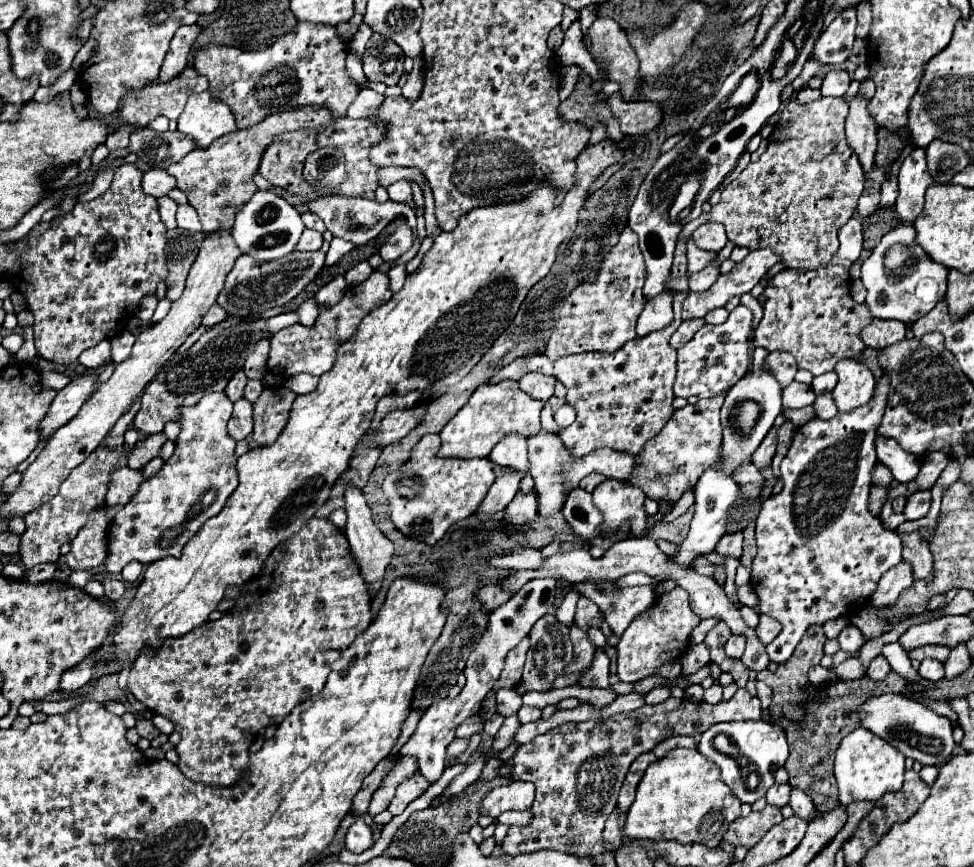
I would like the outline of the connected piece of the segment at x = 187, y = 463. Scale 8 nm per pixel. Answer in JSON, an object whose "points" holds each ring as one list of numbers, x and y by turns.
{"points":[[210,392,206,394,198,404,194,406,180,406,180,434,174,440,174,454,162,464,156,476,144,480,138,486,138,492,130,498,128,504,124,504,114,522,110,524,110,546,108,546,108,560,106,560,106,572,116,574,120,572,130,560,138,562,156,562,166,556,178,558,190,536,194,536,200,526,218,514,222,506,226,504,228,496,236,490,238,486,238,476,236,476,236,456,234,456,234,446,236,442,230,440,226,422,230,420,232,414,232,402,226,396,226,392]]}

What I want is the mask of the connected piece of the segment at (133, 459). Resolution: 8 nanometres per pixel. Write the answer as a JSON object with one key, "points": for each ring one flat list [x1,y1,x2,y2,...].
{"points":[[150,434,150,436,144,436,136,442,134,450,128,454,128,468,134,468,134,470,140,470,148,460,156,458,162,444,166,442,164,434]]}

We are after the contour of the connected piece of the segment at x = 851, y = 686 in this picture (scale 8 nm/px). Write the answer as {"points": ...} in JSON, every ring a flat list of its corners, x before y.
{"points":[[810,626,810,630,806,630,806,634,802,636,802,642,798,644,798,650,794,650,794,654,784,664,780,664,776,672,770,670,758,672,756,680,762,680,772,688,770,714,772,714,772,724,782,726,787,737,790,754,784,768,790,774,788,780,790,786,802,788,814,800,816,806,824,806,822,810,832,810,838,806,838,790,832,770,834,754,842,738,858,728,858,716,854,714,856,706,866,702,866,698,870,696,886,693,902,694,902,690,908,688,910,684,896,672,890,672,882,682,874,682,868,676,862,676,861,679,838,681,834,685,818,688,812,694,805,695,801,688,804,684,808,684,806,672,808,668,816,666,816,662,820,662,820,658,824,656,822,652,824,642,826,636,822,626]]}

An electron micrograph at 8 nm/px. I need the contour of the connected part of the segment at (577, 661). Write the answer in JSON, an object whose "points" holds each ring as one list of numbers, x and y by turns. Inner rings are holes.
{"points":[[576,626,570,628,570,638,572,638,572,644,574,644,574,664,566,666,566,674,570,672,580,672,582,668,586,668,594,656,594,650,596,646,588,642,586,638,586,630,580,630]]}

